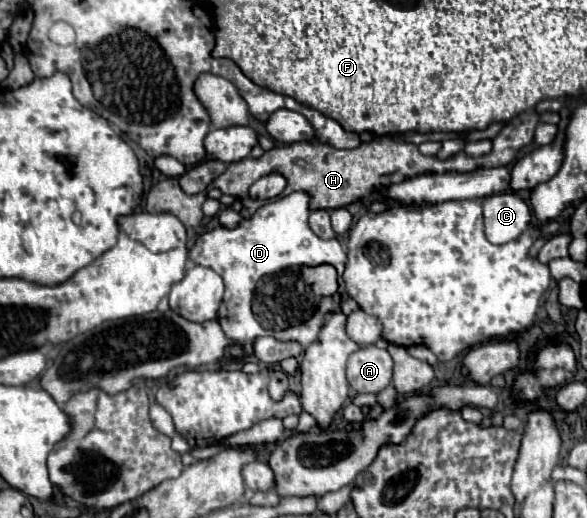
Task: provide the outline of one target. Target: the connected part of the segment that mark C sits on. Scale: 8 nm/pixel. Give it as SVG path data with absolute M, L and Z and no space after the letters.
M504 192L483 200L483 218L487 240L491 244L505 244L529 226L531 212L515 192Z

